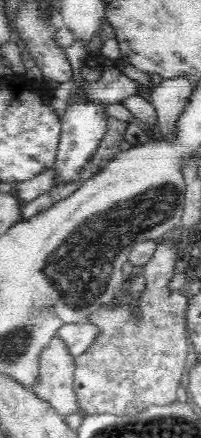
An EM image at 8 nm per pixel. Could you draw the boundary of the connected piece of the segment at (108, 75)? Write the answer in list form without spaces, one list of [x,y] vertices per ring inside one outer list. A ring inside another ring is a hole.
[[[111,67],[102,72],[102,76],[96,82],[81,79],[85,98],[93,100],[104,106],[109,103],[119,102],[129,96],[141,94],[137,82],[127,77],[118,67]]]

